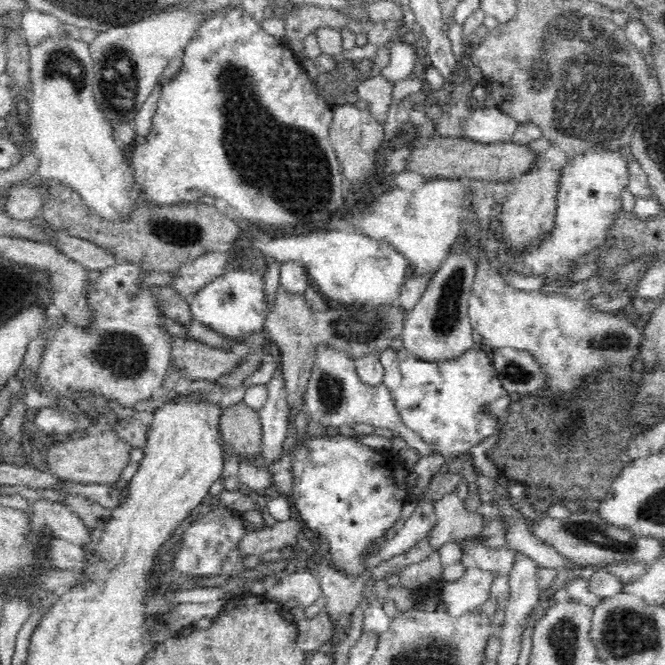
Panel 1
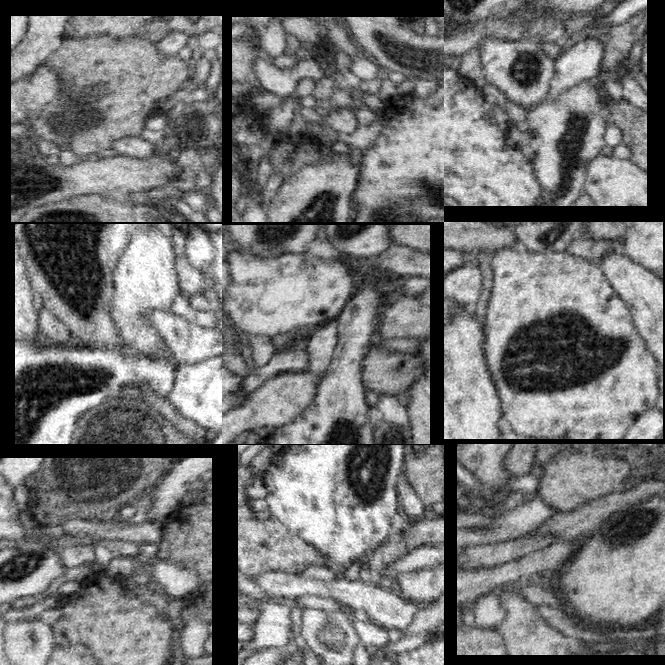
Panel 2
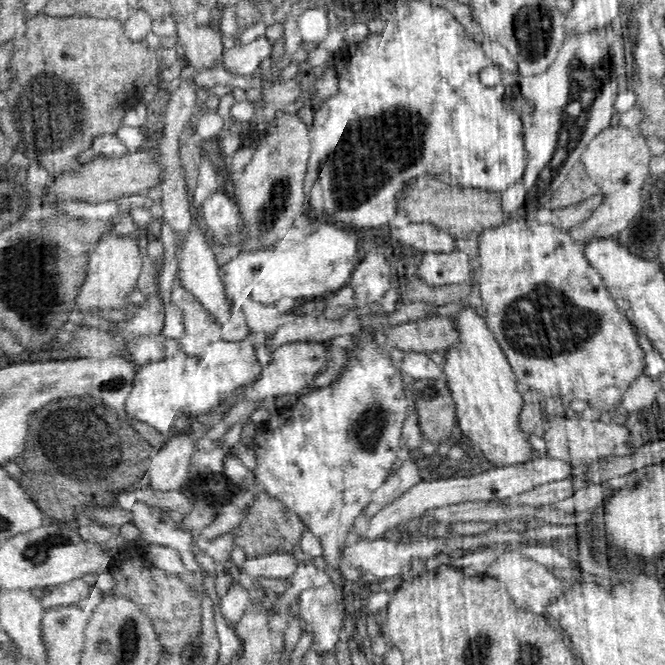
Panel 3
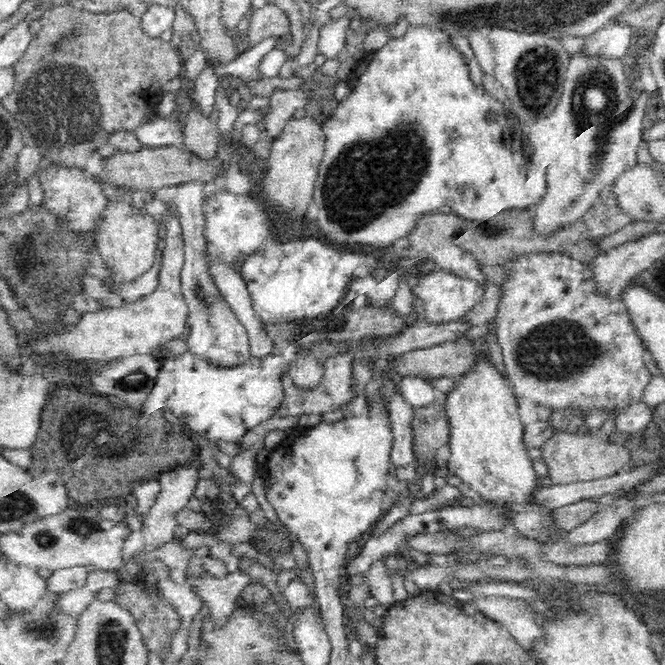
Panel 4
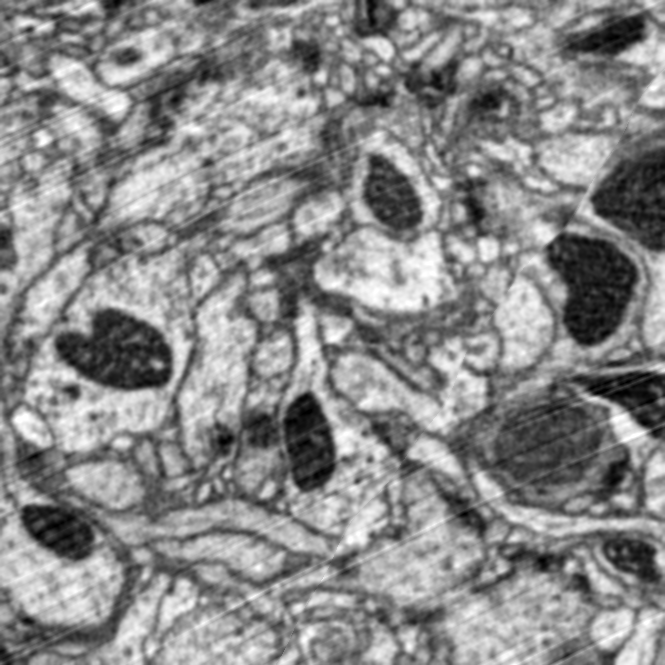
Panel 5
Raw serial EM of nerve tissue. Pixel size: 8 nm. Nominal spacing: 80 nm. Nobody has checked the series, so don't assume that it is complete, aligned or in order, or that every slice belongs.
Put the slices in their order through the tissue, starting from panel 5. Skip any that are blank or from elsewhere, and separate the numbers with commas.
5, 2, 3, 4, 1

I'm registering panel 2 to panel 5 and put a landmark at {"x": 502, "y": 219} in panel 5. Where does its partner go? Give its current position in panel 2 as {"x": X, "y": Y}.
{"x": 187, "y": 228}

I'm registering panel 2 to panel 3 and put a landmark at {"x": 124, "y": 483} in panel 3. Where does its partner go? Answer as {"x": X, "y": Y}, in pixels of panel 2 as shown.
{"x": 127, "y": 498}

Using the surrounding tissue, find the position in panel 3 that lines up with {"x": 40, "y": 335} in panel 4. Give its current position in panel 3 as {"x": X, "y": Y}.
{"x": 20, "y": 345}

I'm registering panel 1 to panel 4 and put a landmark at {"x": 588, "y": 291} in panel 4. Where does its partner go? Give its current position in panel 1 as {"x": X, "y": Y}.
{"x": 86, "y": 297}

